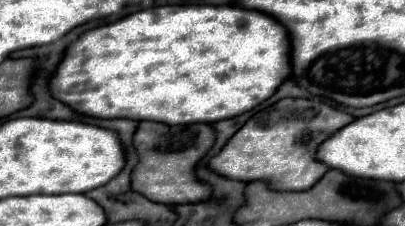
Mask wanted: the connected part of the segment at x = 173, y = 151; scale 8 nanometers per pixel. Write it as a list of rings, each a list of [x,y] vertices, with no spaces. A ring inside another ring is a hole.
[[[140,121],[134,135],[134,145],[140,155],[140,163],[132,173],[132,189],[164,205],[204,201],[204,197],[208,197],[212,189],[208,189],[208,183],[196,177],[196,165],[210,151],[214,139],[216,131],[208,123],[166,125],[156,121]]]

